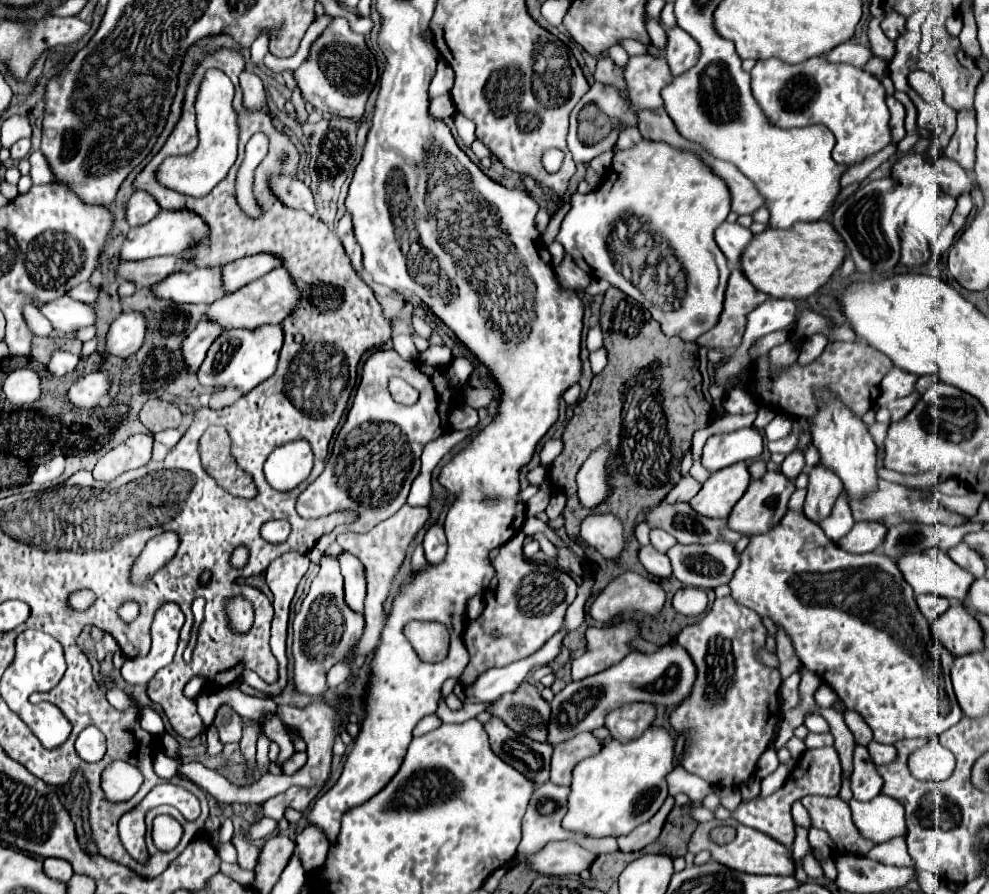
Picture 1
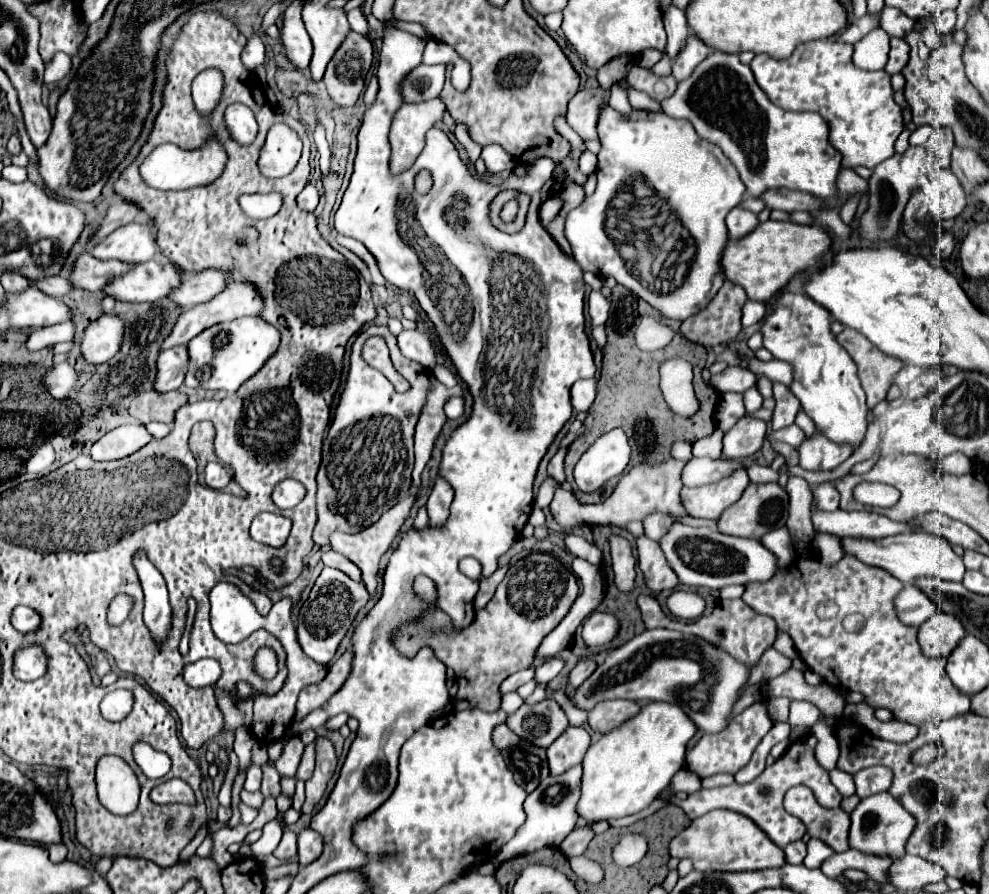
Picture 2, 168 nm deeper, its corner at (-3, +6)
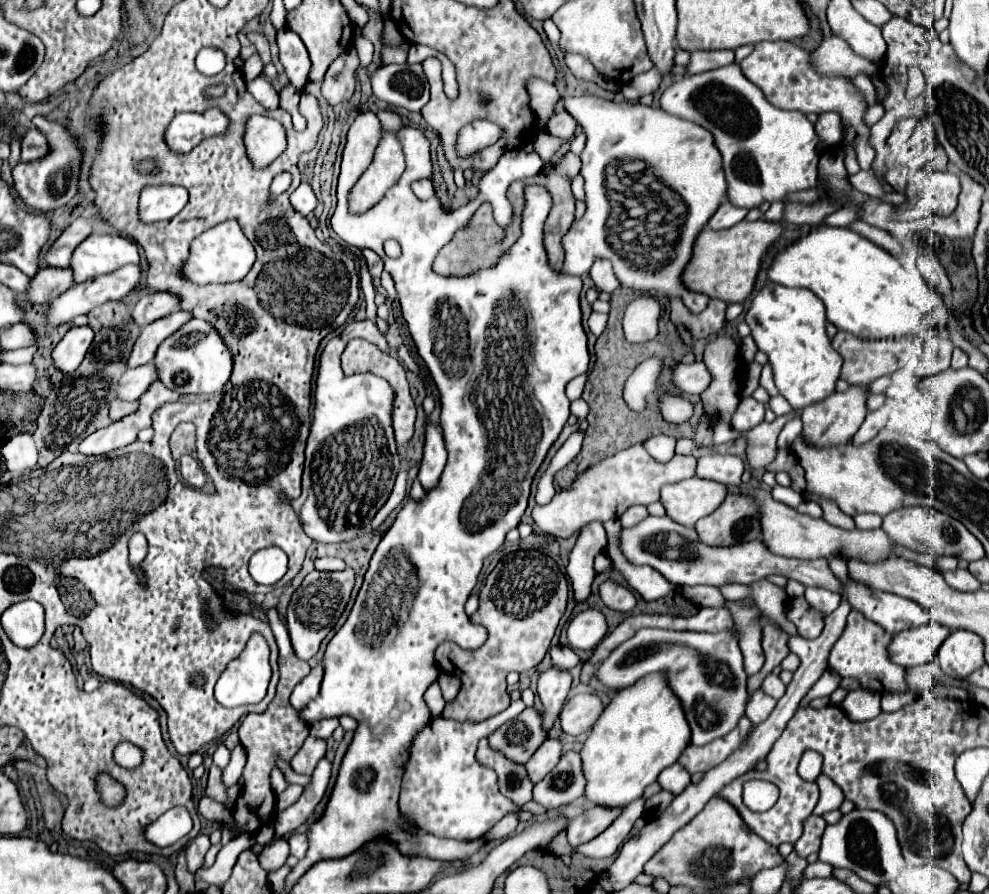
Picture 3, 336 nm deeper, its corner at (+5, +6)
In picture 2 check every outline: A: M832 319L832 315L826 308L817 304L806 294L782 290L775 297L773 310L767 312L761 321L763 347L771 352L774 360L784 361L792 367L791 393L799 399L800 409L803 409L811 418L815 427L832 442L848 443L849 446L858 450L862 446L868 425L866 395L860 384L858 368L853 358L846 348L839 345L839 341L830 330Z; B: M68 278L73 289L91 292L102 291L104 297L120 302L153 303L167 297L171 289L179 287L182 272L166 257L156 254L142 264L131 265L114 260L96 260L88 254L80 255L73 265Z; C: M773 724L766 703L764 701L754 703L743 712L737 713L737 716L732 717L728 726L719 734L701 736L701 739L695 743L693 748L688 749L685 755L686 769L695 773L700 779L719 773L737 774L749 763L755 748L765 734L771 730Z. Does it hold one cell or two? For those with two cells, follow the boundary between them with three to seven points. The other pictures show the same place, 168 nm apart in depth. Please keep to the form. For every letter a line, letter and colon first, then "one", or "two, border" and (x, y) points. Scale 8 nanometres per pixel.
A: one
B: two, border (133, 267), (120, 275), (116, 275), (102, 290)
C: one

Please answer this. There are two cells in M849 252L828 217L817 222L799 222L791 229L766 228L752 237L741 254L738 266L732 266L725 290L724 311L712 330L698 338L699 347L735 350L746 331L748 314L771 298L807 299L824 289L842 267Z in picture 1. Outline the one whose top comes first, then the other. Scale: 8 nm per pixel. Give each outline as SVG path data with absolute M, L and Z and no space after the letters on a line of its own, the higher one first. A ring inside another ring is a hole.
M828 217L817 222L799 222L791 229L766 228L752 237L741 254L739 267L756 290L771 298L807 299L824 289L835 272L842 267L849 252Z
M732 266L725 290L724 311L712 330L698 338L699 347L735 350L740 346L746 331L748 314L768 300L761 290L756 290L739 266Z

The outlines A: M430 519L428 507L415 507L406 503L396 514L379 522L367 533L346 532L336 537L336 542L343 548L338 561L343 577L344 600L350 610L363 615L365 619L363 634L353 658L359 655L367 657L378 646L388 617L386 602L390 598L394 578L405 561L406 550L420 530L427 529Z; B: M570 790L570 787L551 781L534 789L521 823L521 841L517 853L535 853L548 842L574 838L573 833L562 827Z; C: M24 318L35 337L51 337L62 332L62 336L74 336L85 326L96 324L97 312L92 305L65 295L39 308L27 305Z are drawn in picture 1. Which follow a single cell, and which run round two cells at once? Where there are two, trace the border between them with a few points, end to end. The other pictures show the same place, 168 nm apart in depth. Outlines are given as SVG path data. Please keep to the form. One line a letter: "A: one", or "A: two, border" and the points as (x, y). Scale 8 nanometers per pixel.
A: two, border (343, 552), (348, 551), (352, 553), (364, 566), (366, 595), (363, 601), (363, 615)
B: one
C: two, border (39, 308), (39, 311), (51, 324), (54, 333)

